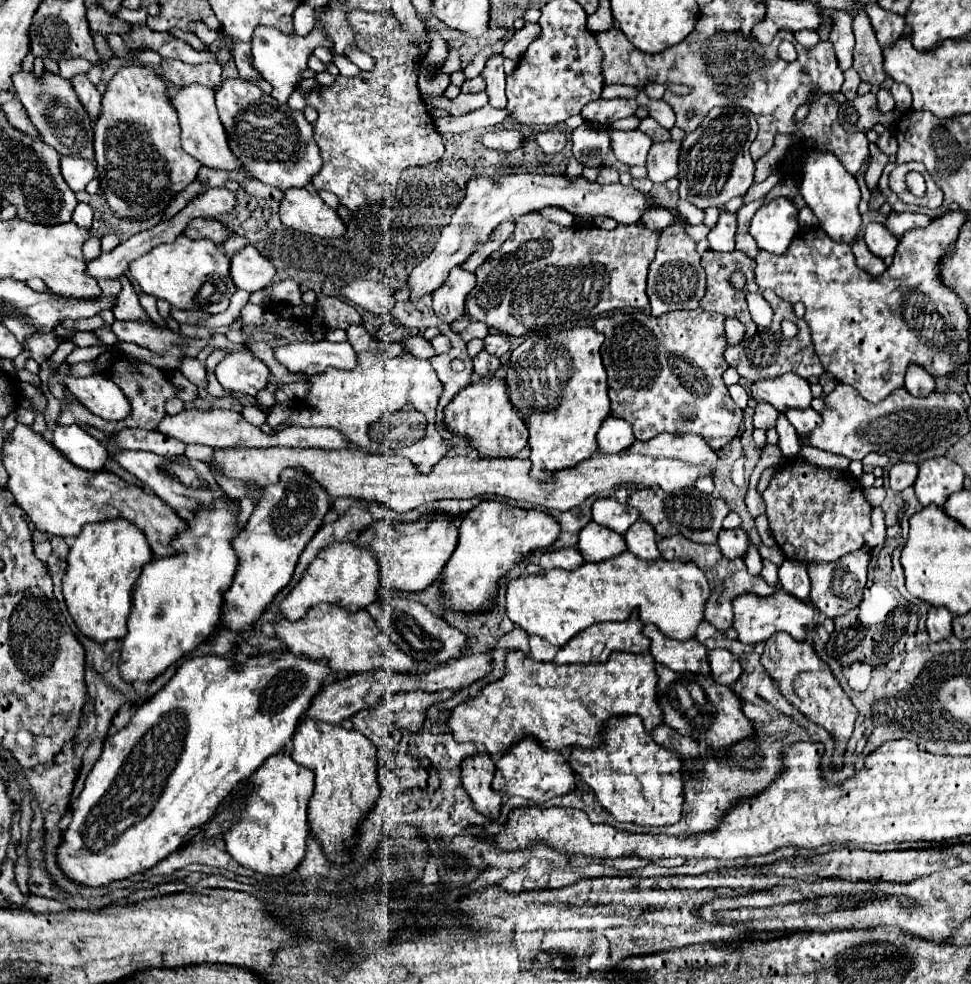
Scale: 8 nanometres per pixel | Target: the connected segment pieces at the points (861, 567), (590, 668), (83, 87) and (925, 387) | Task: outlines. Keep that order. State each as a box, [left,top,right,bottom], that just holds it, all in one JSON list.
[[806,547,870,619],[450,651,664,757],[72,73,102,119],[904,365,934,397]]

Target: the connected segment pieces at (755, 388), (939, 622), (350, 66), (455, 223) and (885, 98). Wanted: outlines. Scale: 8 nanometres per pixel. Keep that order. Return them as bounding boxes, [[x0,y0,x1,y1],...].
[[750,373,812,413],[926,609,952,641],[330,41,360,77],[410,175,654,301],[876,89,895,113]]

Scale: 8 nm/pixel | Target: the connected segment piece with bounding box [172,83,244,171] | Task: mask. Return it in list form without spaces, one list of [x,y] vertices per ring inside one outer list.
[[[188,85],[182,87],[176,97],[172,97],[172,105],[178,111],[180,125],[182,125],[182,147],[186,149],[188,155],[198,159],[202,165],[220,169],[220,171],[244,171],[242,161],[232,153],[228,145],[226,131],[220,123],[220,117],[216,113],[216,103],[214,103],[214,91],[202,85]]]

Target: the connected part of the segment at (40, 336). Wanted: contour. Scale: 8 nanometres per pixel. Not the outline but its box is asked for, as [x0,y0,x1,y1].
[26,333,58,363]

